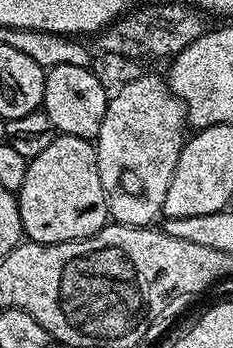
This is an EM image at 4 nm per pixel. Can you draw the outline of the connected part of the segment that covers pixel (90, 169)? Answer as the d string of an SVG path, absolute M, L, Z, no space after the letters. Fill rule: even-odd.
M58 134L40 156L27 161L24 184L20 184L16 197L23 235L32 242L75 242L92 237L108 224L95 143L88 138Z

